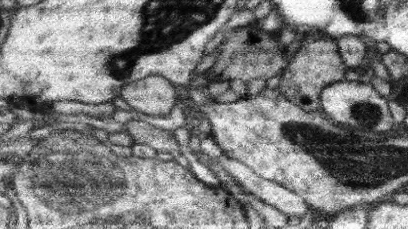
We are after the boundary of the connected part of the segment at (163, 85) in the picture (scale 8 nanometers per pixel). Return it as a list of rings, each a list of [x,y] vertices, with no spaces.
[[[155,74],[124,87],[122,98],[137,111],[168,116],[181,95],[178,86],[165,76]]]

